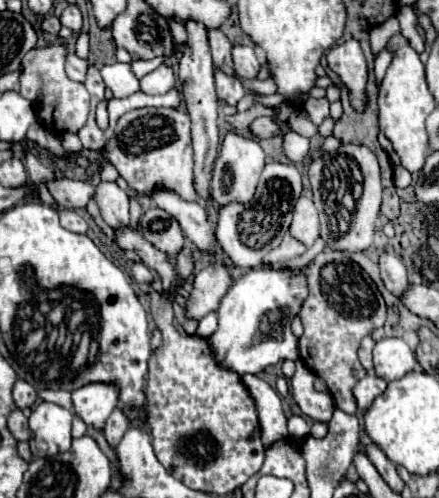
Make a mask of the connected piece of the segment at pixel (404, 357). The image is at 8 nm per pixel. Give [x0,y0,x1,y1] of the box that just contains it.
[374,339,416,381]

